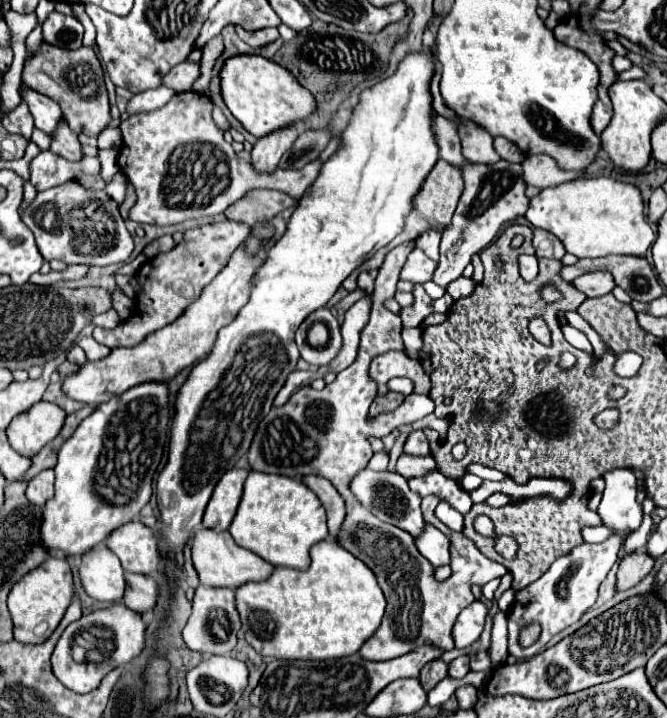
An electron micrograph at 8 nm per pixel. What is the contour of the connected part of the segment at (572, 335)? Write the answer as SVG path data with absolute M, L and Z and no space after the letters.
M561 325L561 329L563 329L563 335L565 335L565 339L571 343L571 345L575 345L575 347L579 347L579 349L593 349L591 347L591 343L589 343L589 339L581 333L581 331L577 331L577 329L573 329L571 325Z

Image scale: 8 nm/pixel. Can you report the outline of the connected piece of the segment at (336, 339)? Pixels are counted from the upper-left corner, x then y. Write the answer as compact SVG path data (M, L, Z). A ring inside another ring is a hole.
M327 307L317 309L315 313L311 313L311 315L299 325L299 329L297 329L297 333L295 333L295 343L297 343L297 347L299 347L301 357L303 357L307 363L317 365L317 367L319 367L319 365L325 365L325 363L329 363L329 361L339 353L339 349L341 349L339 321L331 315L331 311L329 311ZM317 321L325 323L327 329L329 329L329 341L327 341L323 347L311 347L311 345L307 343L307 331L309 331L311 325L317 323Z

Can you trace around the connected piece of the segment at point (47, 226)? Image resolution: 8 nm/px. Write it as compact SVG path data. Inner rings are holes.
M67 181L47 191L39 191L21 215L21 221L33 231L45 261L61 259L65 263L83 265L121 265L133 251L133 237L123 223L119 205L107 191L85 189L79 181ZM77 207L81 211L81 227L75 225Z

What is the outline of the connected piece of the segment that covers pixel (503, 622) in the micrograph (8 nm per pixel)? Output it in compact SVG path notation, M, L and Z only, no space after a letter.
M497 613L497 617L493 619L489 655L493 659L493 667L505 663L507 657L509 657L509 653L507 653L507 619L505 619L503 613Z

